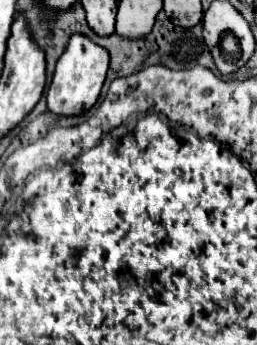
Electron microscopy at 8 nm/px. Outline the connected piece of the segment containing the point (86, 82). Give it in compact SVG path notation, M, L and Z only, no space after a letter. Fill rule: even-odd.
M74 34L66 46L66 52L60 56L56 64L56 72L46 96L48 110L54 112L56 116L80 116L88 112L100 96L106 70L108 70L108 52L96 46L90 38L82 34Z

